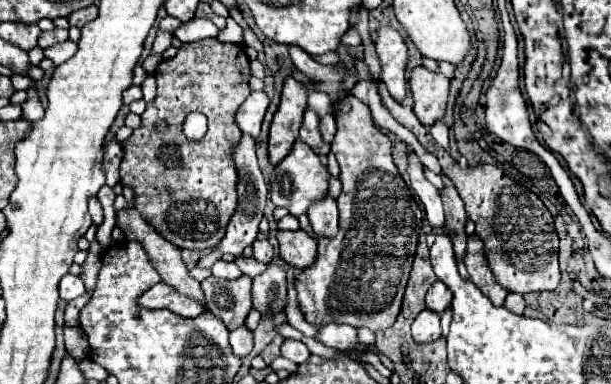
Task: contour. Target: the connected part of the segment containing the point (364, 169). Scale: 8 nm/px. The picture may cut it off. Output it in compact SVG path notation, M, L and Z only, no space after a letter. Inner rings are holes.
M351 92L339 96L333 104L333 116L337 120L337 134L331 142L331 152L335 154L341 166L341 196L339 196L339 228L337 240L317 240L317 262L313 268L303 270L297 280L297 298L299 306L311 324L327 324L333 320L337 324L349 324L355 328L369 328L369 330L385 330L397 318L401 308L405 284L409 278L411 262L415 256L417 236L421 232L423 212L419 204L413 200L405 180L401 178L397 166L391 158L391 140L383 134L371 118L371 110L365 102L355 98ZM349 102L351 110L341 112L343 104Z

